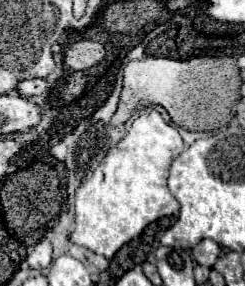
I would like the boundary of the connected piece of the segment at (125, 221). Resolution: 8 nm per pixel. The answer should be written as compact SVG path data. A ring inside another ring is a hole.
M160 105L135 111L127 120L127 135L107 151L91 179L75 193L75 229L71 241L113 259L113 255L125 243L139 237L149 223L177 213L179 203L167 189L169 165L183 149L211 133L215 131L187 131L175 125Z

